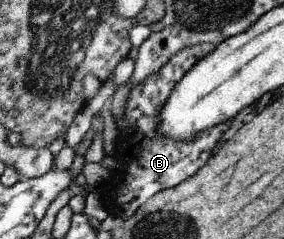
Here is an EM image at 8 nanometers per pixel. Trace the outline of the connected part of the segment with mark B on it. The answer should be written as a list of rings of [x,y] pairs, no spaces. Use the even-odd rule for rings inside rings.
[[[195,43],[194,45],[182,48],[177,51],[164,65],[160,66],[155,72],[149,73],[139,84],[136,84],[128,93],[124,105],[122,117],[115,122],[115,148],[112,148],[111,157],[115,158],[116,165],[120,165],[120,169],[116,169],[115,174],[104,181],[100,181],[97,187],[91,190],[92,194],[99,197],[100,201],[104,204],[104,209],[109,209],[108,215],[120,217],[122,220],[130,217],[136,209],[140,207],[148,198],[151,198],[159,191],[176,188],[180,182],[193,176],[211,157],[214,145],[218,143],[218,139],[222,137],[222,133],[228,129],[231,120],[223,121],[213,125],[210,129],[203,129],[199,134],[187,140],[176,141],[164,134],[157,132],[159,125],[159,115],[164,102],[168,99],[169,93],[180,78],[199,60],[205,55],[212,53],[214,49],[212,44],[209,43]]]

